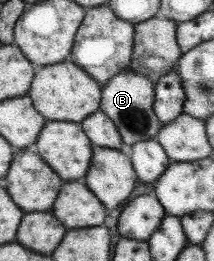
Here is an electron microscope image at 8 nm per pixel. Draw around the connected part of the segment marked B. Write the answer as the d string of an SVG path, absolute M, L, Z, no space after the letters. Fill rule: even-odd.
M125 67L100 87L99 111L113 121L125 150L137 142L156 140L161 126L152 109L153 88L154 83L135 73L131 67Z

